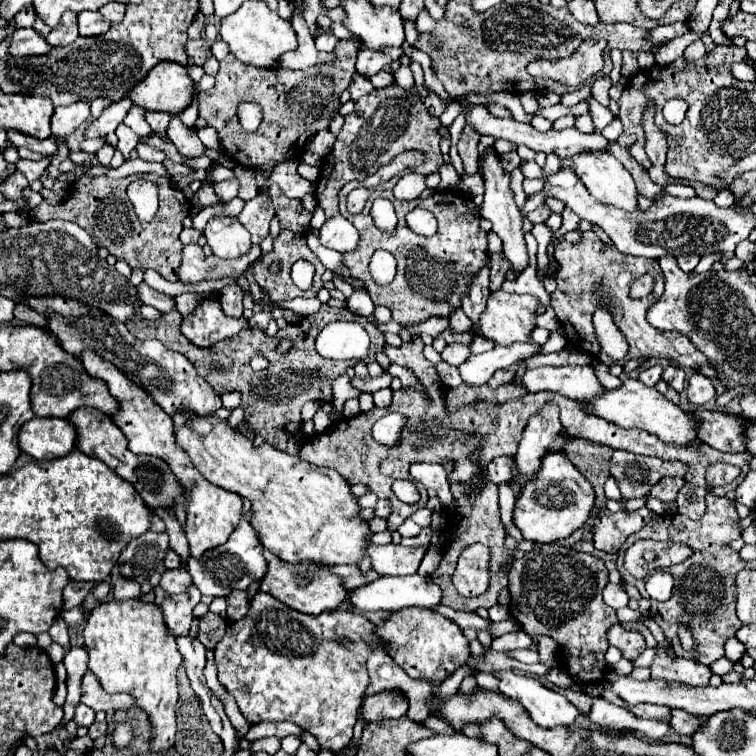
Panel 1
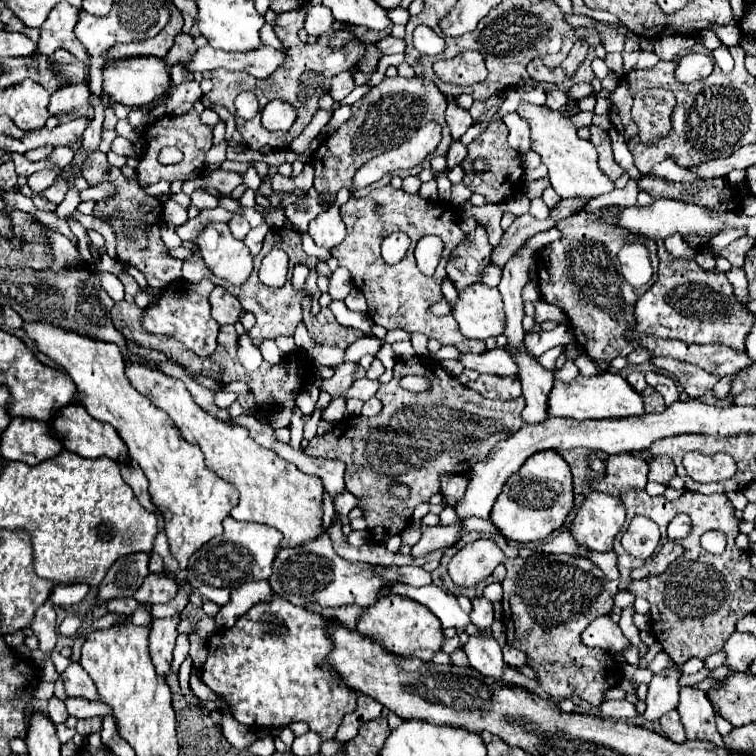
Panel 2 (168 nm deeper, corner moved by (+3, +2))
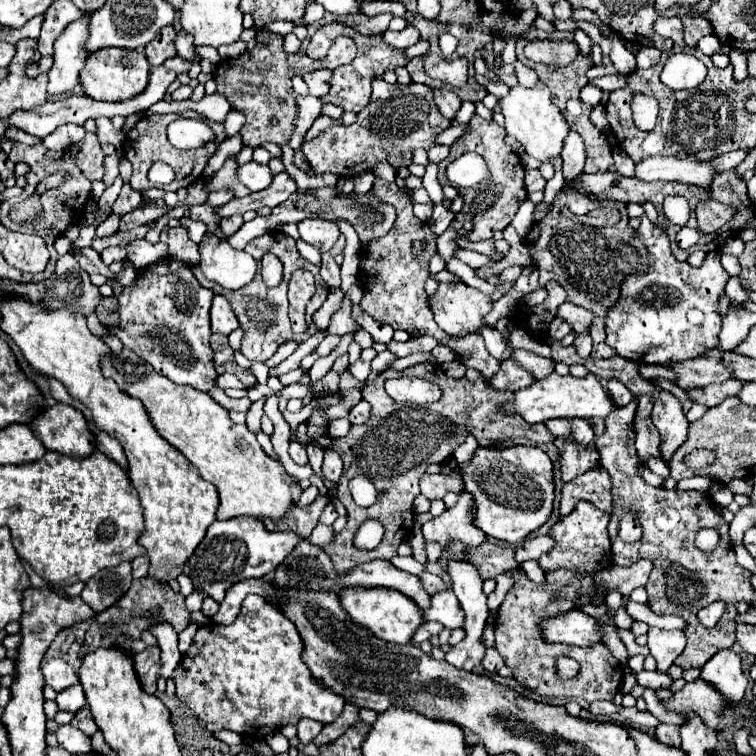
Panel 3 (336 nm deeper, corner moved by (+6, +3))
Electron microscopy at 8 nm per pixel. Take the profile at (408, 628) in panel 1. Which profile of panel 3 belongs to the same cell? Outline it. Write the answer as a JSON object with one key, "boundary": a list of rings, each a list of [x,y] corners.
{"boundary":[[[348,588],[348,590],[340,590],[338,596],[340,596],[340,602],[342,602],[342,608],[350,614],[352,620],[366,626],[376,638],[382,638],[386,642],[408,644],[412,634],[422,624],[422,614],[420,614],[418,606],[412,604],[410,598],[400,594],[398,590],[384,590],[384,588],[356,590],[356,588]]]}

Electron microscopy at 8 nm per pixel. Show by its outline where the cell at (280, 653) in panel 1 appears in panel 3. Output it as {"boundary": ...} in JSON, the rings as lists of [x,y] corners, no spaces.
{"boundary":[[[248,596],[242,602],[236,622],[228,626],[204,624],[198,628],[192,646],[186,654],[182,654],[180,670],[172,674],[176,698],[186,704],[200,720],[204,720],[210,732],[232,730],[242,736],[268,736],[286,724],[298,724],[300,718],[312,718],[322,724],[330,724],[340,716],[346,700],[324,688],[320,682],[314,682],[310,670],[300,658],[300,652],[302,638],[296,626],[292,626],[292,622],[278,608],[272,608],[264,598]]]}

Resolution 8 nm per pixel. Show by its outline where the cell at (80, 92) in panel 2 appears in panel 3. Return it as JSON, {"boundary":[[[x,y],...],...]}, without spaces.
{"boundary":[[[88,12],[84,16],[80,16],[76,22],[70,22],[54,44],[54,64],[48,72],[48,78],[50,78],[48,80],[48,94],[50,96],[68,94],[78,84],[78,72],[82,70],[84,60],[88,56],[88,52],[84,50],[86,40],[88,40]]]}

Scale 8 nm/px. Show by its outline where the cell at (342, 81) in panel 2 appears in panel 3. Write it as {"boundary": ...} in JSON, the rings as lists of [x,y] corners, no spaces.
{"boundary":[[[316,70],[312,74],[306,74],[304,82],[308,84],[310,96],[320,98],[320,96],[328,94],[328,90],[330,90],[330,76],[332,76],[330,70]]]}

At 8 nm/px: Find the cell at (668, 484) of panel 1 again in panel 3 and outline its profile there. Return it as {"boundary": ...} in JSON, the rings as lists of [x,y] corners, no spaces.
{"boundary":[[[648,394],[638,396],[638,410],[636,410],[636,418],[634,418],[634,430],[636,430],[636,450],[638,456],[642,460],[648,460],[650,456],[660,456],[658,454],[658,442],[660,442],[660,434],[656,430],[656,426],[650,420],[650,412],[652,412],[652,398]]]}

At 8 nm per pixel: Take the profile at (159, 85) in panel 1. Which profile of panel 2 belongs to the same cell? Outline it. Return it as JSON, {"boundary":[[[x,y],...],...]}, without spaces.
{"boundary":[[[141,57],[141,59],[125,59],[107,63],[103,69],[103,91],[121,105],[129,107],[145,107],[157,99],[169,95],[171,89],[171,67],[163,59]]]}

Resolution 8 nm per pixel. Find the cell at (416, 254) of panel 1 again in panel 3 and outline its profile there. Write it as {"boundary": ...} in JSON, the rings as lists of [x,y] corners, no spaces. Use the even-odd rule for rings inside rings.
{"boundary":[[[376,180],[372,192],[382,200],[388,202],[396,208],[396,222],[392,226],[392,232],[388,232],[384,238],[374,240],[368,244],[368,248],[362,250],[360,254],[360,282],[364,286],[364,300],[360,302],[362,310],[366,314],[370,314],[376,322],[384,322],[390,324],[394,330],[406,330],[408,334],[414,336],[434,336],[436,340],[440,340],[440,344],[448,344],[452,350],[464,352],[468,360],[464,360],[464,364],[468,368],[474,368],[482,374],[492,374],[500,368],[500,360],[496,360],[494,356],[488,354],[486,346],[484,346],[484,338],[480,334],[468,334],[462,340],[452,340],[448,334],[444,334],[438,324],[432,320],[432,310],[428,306],[428,294],[424,290],[424,282],[430,276],[428,270],[428,260],[436,254],[436,234],[430,232],[426,222],[420,222],[414,214],[412,214],[412,202],[410,198],[400,192],[400,188],[396,186],[396,182],[386,182],[386,180]],[[420,240],[426,242],[424,252],[420,256],[412,254],[412,244]]]}

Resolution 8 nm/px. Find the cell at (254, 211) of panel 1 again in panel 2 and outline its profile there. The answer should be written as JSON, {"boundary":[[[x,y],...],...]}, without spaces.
{"boundary":[[[233,217],[229,221],[229,229],[237,239],[245,239],[245,235],[251,231],[251,225],[243,217]]]}

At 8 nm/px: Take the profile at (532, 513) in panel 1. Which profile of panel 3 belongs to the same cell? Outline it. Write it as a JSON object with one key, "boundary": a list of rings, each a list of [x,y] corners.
{"boundary":[[[520,444],[506,448],[478,448],[468,462],[458,464],[458,472],[462,476],[462,490],[468,490],[476,502],[472,524],[490,538],[520,542],[552,514],[552,462],[542,448]]]}

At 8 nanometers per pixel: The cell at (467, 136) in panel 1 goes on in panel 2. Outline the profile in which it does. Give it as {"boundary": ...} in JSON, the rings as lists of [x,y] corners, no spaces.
{"boundary":[[[449,101],[447,111],[445,111],[445,121],[447,121],[449,129],[451,129],[451,137],[453,137],[453,141],[459,141],[461,135],[473,125],[473,119],[471,119],[469,111],[461,109],[455,101]]]}

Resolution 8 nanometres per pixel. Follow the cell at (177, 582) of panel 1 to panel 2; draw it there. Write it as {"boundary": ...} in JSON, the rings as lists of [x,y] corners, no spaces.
{"boundary":[[[149,573],[147,579],[143,581],[143,585],[139,587],[139,591],[135,593],[135,599],[139,603],[147,603],[147,605],[153,605],[153,603],[167,603],[175,597],[177,593],[177,583],[163,575],[163,573]]]}

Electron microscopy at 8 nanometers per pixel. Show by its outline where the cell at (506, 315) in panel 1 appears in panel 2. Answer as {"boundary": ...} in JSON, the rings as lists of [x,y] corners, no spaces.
{"boundary":[[[475,283],[459,293],[453,309],[459,331],[469,339],[489,339],[503,333],[505,311],[497,287]]]}

